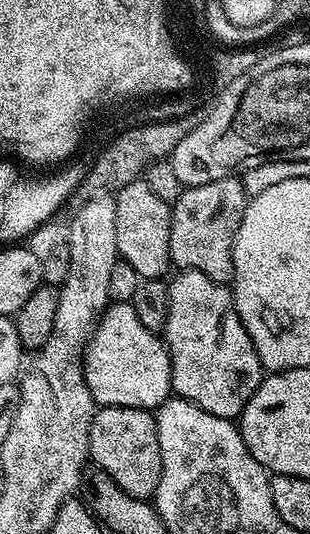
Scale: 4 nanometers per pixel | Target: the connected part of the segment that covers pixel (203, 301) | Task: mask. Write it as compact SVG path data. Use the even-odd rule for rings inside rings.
M179 270L172 282L166 283L167 308L163 315L161 337L171 355L171 388L178 397L189 400L218 418L238 419L243 406L263 382L265 371L259 362L251 337L243 321L233 314L233 294L222 282L209 280L196 270Z

